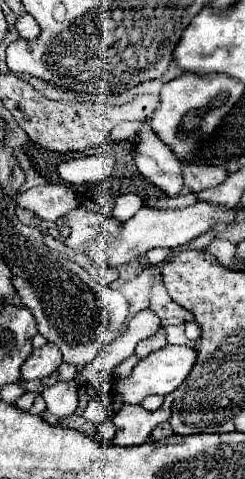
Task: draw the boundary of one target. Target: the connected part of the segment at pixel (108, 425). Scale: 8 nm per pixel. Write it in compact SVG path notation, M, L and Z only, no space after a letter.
M103 421L103 423L99 423L97 425L97 439L99 441L109 441L109 439L113 439L113 435L115 435L115 425L113 425L113 421Z

